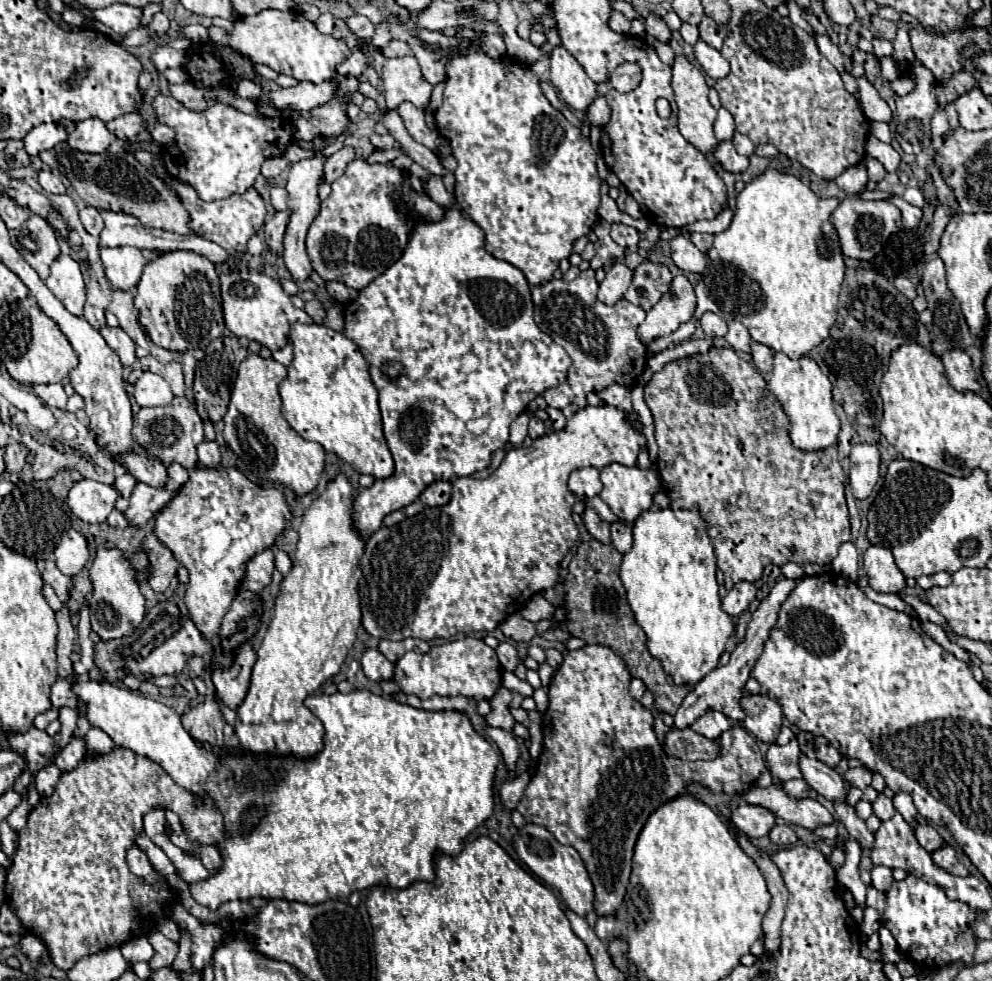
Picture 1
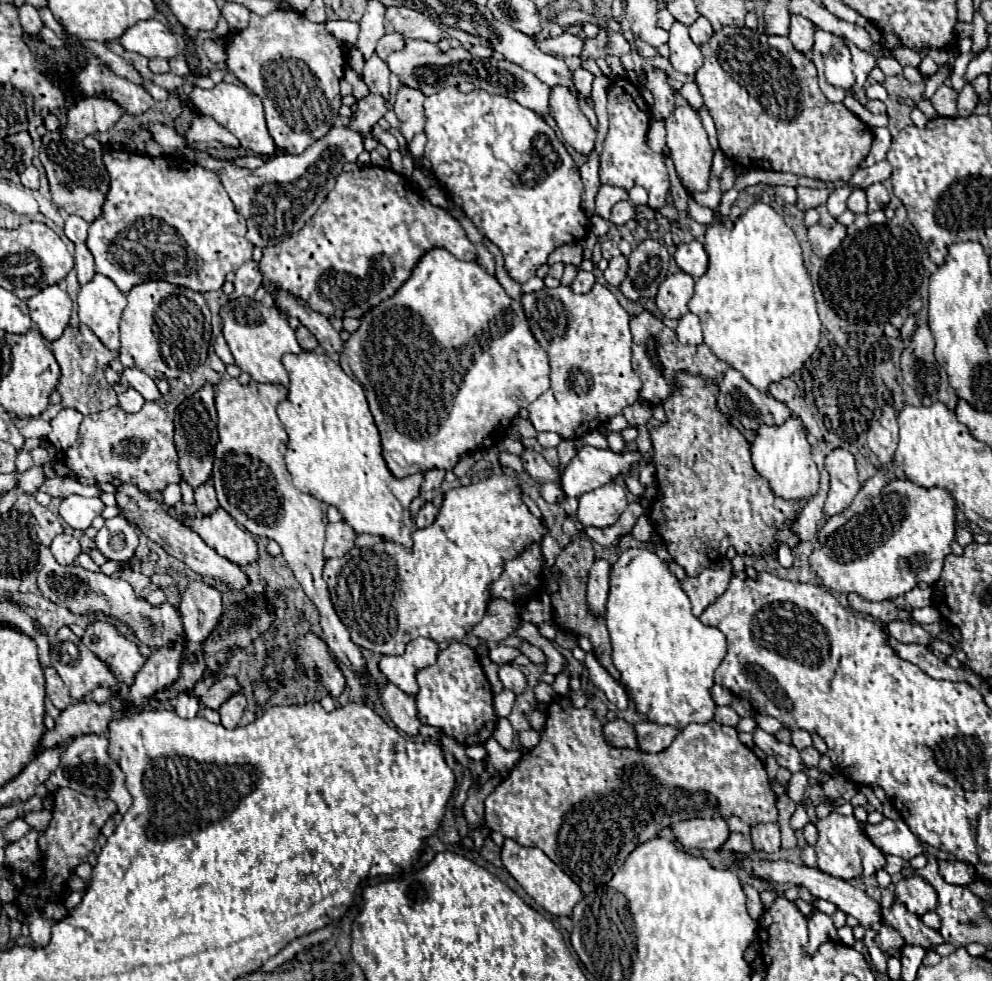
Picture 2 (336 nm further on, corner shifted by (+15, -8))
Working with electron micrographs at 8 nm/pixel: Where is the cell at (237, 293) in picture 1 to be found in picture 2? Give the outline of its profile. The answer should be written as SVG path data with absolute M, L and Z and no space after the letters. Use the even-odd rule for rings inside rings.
M240 296L240 298L228 300L220 308L220 318L222 318L222 334L236 360L236 366L242 372L248 372L254 382L288 386L288 372L282 366L282 356L286 352L298 354L302 352L302 348L298 346L294 330L290 328L286 316L282 316L274 306L264 306L254 298Z

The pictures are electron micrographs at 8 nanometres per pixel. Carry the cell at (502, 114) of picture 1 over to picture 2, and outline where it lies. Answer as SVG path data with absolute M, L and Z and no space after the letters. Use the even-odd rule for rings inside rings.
M448 86L448 88L444 88L444 90L440 90L440 92L432 94L432 96L428 96L426 102L424 102L424 110L426 110L426 128L424 128L424 134L428 138L424 156L432 162L434 178L442 184L442 188L452 198L452 202L456 206L460 206L466 212L466 216L476 224L478 232L482 236L486 236L492 244L496 244L502 250L502 254L504 254L504 268L506 268L506 272L508 272L508 276L512 280L516 280L518 284L524 284L526 280L530 280L532 276L536 276L536 270L542 264L546 264L546 260L548 260L548 256L552 254L554 248L558 248L562 244L578 242L578 240L582 240L586 236L586 232L588 232L588 216L584 214L584 210L580 206L580 198L582 198L582 192L584 192L580 170L578 170L578 166L574 168L572 156L566 152L564 144L556 138L554 130L542 120L542 116L538 116L530 108L520 106L516 100L512 100L508 96L488 94L486 90L474 90L474 92L464 94L456 86Z

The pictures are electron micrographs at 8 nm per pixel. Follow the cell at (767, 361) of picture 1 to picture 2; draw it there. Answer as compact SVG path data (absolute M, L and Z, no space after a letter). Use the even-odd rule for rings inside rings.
M782 378L782 380L778 380L778 382L772 382L770 386L768 386L768 394L770 396L774 396L778 402L790 402L796 394L798 394L798 386L796 386L796 382L792 382L790 378Z

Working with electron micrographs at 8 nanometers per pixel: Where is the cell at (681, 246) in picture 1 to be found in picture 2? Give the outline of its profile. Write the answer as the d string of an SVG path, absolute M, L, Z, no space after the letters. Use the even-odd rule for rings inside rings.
M692 240L688 244L680 244L674 260L678 264L678 268L686 274L690 274L694 280L700 278L704 274L704 270L708 268L708 256L704 252L704 246L698 240Z

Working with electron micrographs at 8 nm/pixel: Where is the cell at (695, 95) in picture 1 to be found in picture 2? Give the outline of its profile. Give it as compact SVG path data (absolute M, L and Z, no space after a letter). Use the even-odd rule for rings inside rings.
M678 106L668 118L666 118L666 132L668 132L668 148L670 156L674 160L676 172L680 180L688 186L690 192L700 192L708 188L708 178L710 178L710 166L712 166L712 148L708 144L706 130L702 126L702 120L698 112L690 106Z

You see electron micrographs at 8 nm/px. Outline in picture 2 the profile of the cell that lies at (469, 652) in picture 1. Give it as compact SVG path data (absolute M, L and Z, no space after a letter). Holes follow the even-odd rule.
M452 642L438 652L436 664L418 670L416 680L420 690L412 698L416 702L418 718L422 724L440 728L444 734L456 738L464 746L484 744L494 734L498 724L498 716L492 706L494 694L480 666L480 658L470 646Z

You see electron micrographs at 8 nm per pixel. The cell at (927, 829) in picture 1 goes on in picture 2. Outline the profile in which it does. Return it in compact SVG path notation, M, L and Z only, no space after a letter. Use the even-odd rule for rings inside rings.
M938 860L938 870L940 870L942 878L948 884L966 886L966 884L970 884L976 878L974 868L964 864L964 862L960 862L960 860Z

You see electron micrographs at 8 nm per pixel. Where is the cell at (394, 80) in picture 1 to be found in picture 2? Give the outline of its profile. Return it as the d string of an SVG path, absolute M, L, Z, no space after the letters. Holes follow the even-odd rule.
M400 86L394 102L394 112L400 120L400 132L410 142L414 134L424 130L424 94L410 86Z

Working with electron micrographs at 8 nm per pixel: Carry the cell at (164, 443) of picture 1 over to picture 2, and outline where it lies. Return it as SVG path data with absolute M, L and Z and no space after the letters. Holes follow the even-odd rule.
M146 402L136 414L128 414L120 406L112 406L86 416L80 424L76 444L70 452L66 450L62 454L62 460L76 472L82 484L132 482L144 492L162 492L168 484L178 484L182 480L174 448L174 422L156 402Z

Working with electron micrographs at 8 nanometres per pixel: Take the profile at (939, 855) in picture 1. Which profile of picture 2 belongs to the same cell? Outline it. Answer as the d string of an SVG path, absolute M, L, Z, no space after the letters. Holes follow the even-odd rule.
M912 874L896 884L896 896L904 902L908 910L922 916L928 910L934 910L938 904L936 890L918 874Z

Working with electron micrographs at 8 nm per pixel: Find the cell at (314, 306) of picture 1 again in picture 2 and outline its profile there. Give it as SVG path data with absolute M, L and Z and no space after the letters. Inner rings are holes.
M298 326L296 338L298 338L298 344L302 346L302 350L316 350L316 348L318 348L318 340L316 340L314 334L312 334L308 328L304 328L304 326Z

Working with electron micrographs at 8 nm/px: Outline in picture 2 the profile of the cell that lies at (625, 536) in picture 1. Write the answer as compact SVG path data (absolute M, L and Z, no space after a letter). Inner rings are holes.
M598 558L590 568L588 576L588 606L594 614L604 614L606 598L608 598L608 578L610 578L610 564L604 558Z

